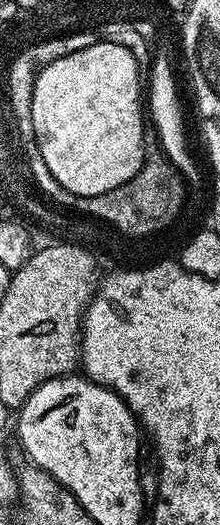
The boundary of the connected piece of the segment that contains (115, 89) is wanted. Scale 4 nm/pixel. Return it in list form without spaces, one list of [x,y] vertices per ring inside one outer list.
[[[98,40],[91,44],[90,47],[85,47],[81,51],[71,52],[69,55],[63,55],[61,59],[42,67],[34,80],[31,120],[34,121],[34,132],[43,161],[47,164],[47,168],[50,169],[51,176],[67,192],[75,192],[75,196],[99,196],[103,192],[111,192],[111,188],[119,188],[119,184],[127,184],[127,180],[131,180],[131,176],[135,176],[135,172],[139,172],[139,168],[145,160],[145,135],[147,133],[147,122],[143,117],[143,74],[138,67],[135,56],[131,56],[129,48],[121,47],[116,40]]]

